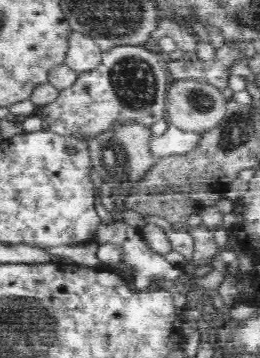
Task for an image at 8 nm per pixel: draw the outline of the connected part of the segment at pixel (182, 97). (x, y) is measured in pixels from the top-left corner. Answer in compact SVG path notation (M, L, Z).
M196 80L174 81L166 96L171 125L192 132L212 131L226 115L227 98L212 84Z

